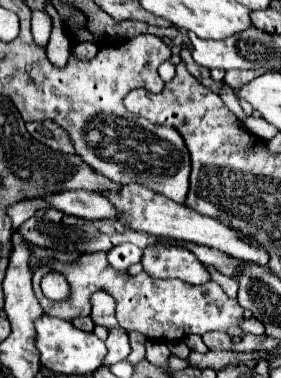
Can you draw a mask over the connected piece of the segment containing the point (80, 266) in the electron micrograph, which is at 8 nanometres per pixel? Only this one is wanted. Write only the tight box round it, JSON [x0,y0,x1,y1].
[33,252,243,342]

